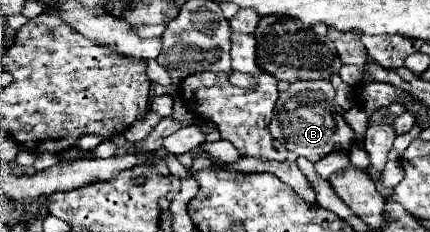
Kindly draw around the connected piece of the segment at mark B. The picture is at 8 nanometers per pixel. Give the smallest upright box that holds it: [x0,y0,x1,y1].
[270,81,354,163]

